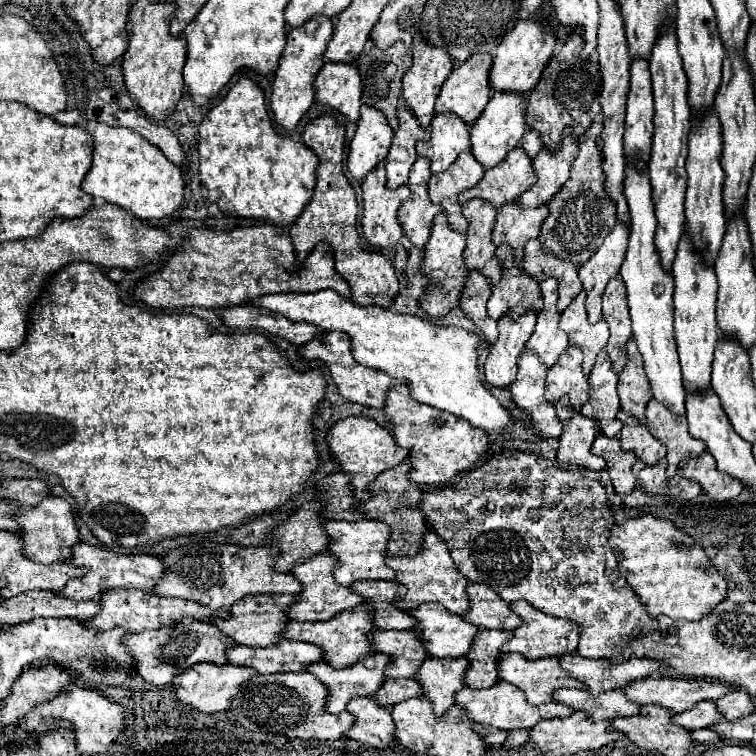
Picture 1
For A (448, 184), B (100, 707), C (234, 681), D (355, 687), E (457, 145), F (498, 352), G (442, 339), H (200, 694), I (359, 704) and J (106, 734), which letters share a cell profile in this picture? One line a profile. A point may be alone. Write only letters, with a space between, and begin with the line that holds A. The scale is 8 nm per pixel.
A
B J
C H
D
E
F
G
I

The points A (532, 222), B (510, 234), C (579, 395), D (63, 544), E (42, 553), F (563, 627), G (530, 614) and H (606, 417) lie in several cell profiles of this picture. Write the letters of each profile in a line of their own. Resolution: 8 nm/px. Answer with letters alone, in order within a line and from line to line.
A B
C
D E
F G
H

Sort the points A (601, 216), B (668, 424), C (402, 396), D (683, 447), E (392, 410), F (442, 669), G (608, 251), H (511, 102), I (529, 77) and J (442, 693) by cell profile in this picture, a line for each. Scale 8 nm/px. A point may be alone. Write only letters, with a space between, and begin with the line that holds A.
A
B D
C E
F J
G
H
I

